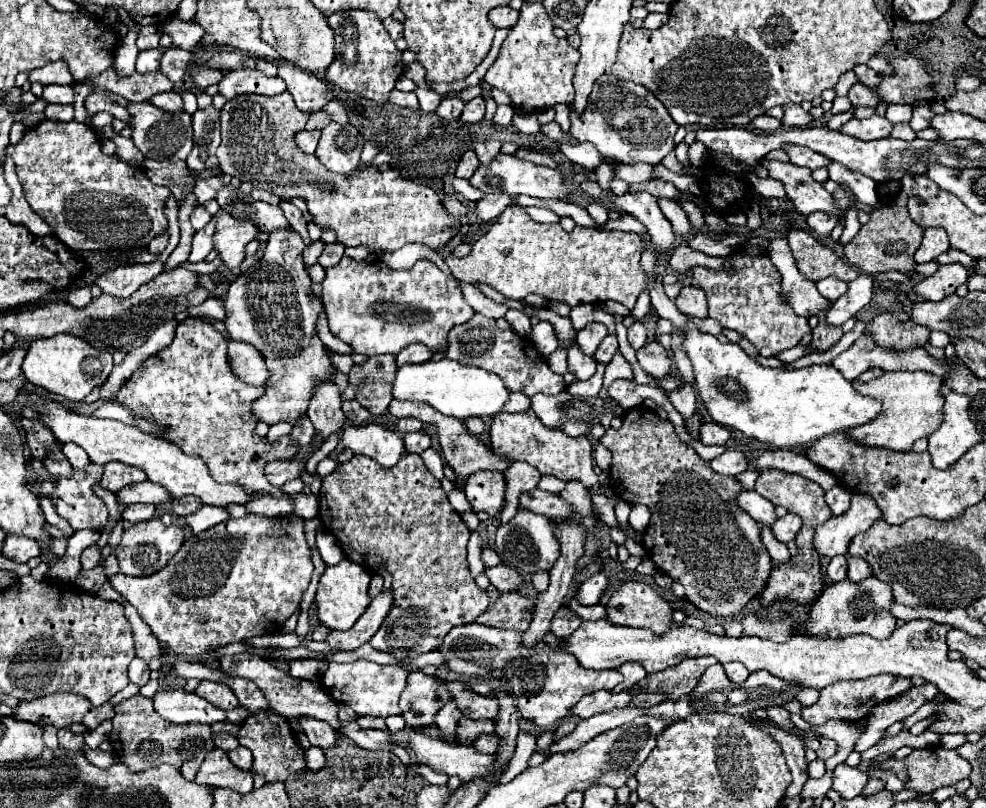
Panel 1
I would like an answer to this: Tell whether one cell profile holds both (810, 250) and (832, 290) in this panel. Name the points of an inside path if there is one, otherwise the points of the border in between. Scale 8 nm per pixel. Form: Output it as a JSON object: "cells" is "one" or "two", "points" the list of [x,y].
{"cells":"two","points":[[816,284],[819,281],[821,281],[821,279],[832,276],[838,277],[839,279],[841,279],[841,281],[846,281],[849,284]]}

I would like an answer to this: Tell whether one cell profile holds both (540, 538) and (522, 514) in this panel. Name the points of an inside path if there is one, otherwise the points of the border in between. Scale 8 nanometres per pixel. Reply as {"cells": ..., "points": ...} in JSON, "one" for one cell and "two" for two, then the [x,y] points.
{"cells":"one","points":[[533,521]]}

